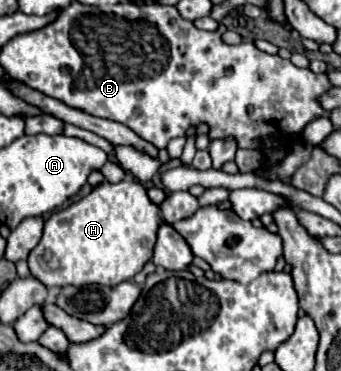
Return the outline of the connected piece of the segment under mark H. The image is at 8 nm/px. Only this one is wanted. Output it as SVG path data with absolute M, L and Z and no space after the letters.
M130 178L130 180L122 180L118 184L102 182L88 196L70 204L68 208L52 212L46 218L42 240L28 256L28 268L30 268L32 276L38 278L48 288L68 286L68 284L72 284L72 286L120 284L124 280L130 280L134 274L138 274L144 268L144 264L152 258L160 224L162 224L160 208L158 208L158 204L154 204L148 198L146 188L138 180Z

